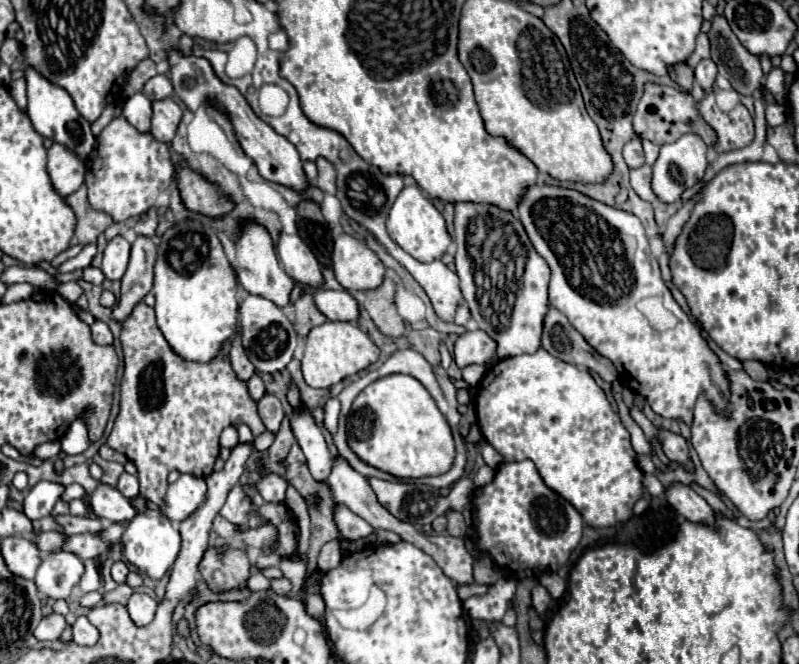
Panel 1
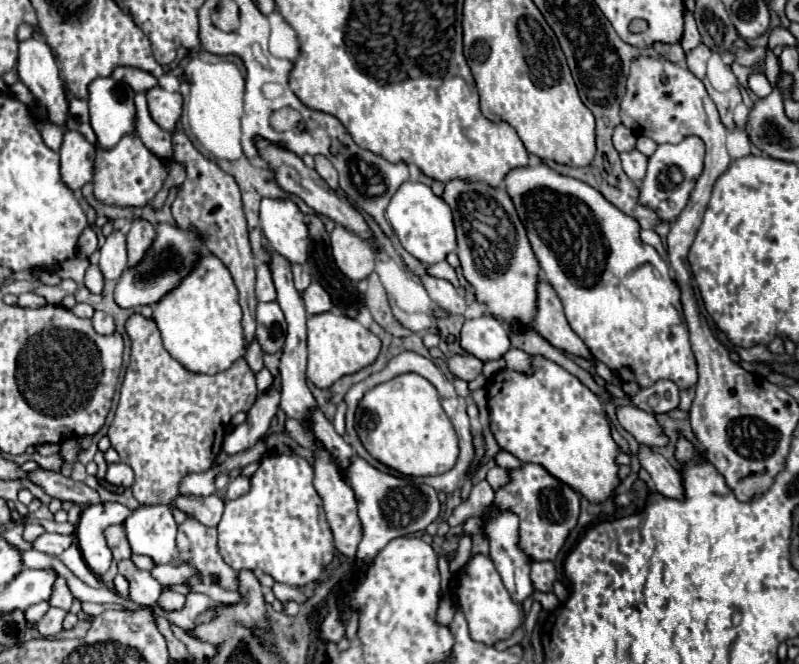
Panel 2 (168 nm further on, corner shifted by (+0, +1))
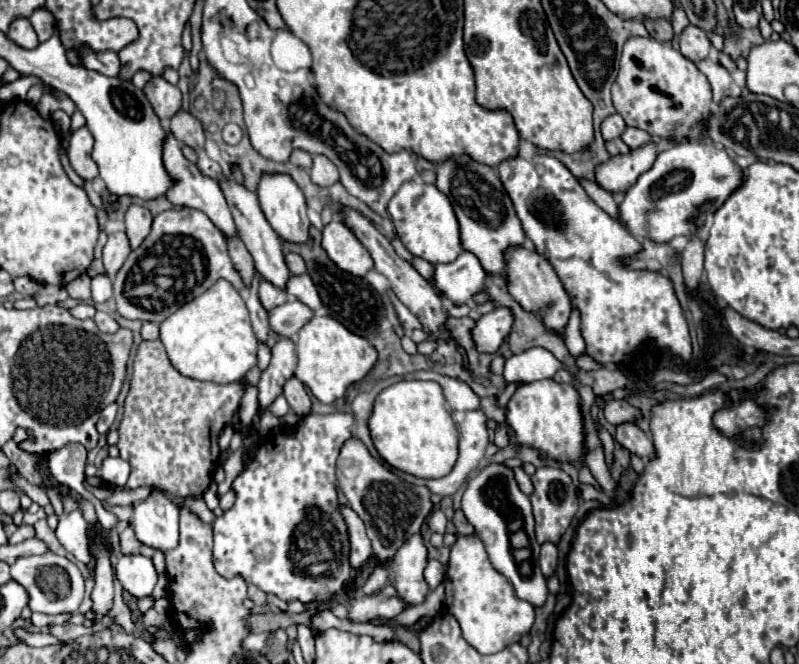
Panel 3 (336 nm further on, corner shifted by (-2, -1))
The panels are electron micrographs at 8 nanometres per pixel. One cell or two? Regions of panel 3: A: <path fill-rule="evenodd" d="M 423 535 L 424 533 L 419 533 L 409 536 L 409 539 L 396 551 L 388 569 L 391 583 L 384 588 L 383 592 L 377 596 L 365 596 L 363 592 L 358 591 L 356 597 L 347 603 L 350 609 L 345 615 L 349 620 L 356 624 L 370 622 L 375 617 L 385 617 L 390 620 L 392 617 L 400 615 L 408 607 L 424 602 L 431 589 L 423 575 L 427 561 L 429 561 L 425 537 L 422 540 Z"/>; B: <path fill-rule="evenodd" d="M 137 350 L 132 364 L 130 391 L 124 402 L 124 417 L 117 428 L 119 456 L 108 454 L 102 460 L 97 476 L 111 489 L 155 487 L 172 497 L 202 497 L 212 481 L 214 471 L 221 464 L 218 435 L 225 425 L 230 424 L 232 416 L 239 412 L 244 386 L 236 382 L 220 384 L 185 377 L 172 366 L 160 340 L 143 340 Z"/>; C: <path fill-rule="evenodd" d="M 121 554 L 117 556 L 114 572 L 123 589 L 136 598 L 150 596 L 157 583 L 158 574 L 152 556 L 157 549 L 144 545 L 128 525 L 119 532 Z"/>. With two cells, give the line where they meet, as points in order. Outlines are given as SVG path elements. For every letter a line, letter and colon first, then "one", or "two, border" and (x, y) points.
A: two, border (391, 581), (397, 594), (409, 606)
B: two, border (119, 456), (130, 467), (123, 487)
C: two, border (121, 554), (142, 553), (150, 558)

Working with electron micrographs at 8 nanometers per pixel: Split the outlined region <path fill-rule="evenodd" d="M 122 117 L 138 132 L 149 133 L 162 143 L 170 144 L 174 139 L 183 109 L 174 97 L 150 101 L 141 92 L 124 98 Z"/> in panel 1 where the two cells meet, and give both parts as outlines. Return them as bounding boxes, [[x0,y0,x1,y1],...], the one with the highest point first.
[[121,92,153,133],[149,97,182,144]]

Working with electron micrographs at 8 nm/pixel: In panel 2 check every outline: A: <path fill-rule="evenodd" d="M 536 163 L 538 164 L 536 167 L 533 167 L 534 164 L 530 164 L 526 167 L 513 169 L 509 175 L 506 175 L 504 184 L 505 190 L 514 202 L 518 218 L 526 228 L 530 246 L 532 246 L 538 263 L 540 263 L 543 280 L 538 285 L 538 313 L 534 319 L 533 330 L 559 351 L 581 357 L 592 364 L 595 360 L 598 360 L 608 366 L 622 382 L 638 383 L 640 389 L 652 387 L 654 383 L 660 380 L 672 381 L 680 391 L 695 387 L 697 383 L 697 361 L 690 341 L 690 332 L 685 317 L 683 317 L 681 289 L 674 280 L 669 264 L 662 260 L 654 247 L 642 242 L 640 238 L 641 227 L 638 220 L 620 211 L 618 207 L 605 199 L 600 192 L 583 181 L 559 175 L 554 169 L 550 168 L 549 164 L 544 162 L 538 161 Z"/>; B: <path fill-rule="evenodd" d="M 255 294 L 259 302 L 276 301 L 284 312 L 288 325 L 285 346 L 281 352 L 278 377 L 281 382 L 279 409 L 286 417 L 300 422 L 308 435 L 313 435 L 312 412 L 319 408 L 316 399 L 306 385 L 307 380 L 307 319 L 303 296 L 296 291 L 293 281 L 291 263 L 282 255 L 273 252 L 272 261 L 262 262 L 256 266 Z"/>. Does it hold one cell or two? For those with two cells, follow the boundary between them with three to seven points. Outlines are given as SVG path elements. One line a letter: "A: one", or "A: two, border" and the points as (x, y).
A: two, border (542, 280), (555, 292), (562, 305), (567, 323), (595, 359)
B: two, border (269, 262), (273, 281), (276, 300)

